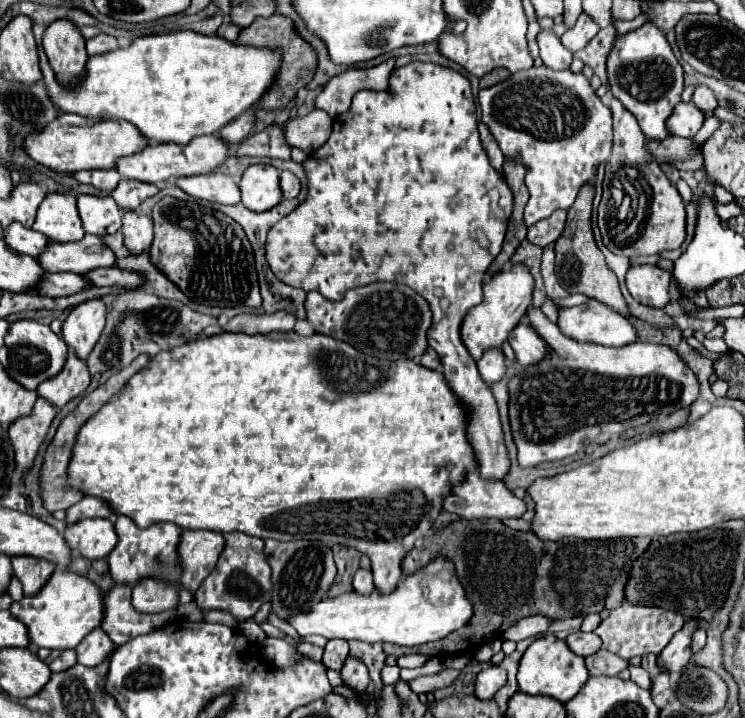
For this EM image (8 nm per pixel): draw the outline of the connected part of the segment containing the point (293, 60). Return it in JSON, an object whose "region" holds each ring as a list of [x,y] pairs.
{"region":[[[273,14],[271,18],[257,18],[251,26],[241,30],[235,44],[249,44],[255,48],[271,48],[271,50],[279,48],[283,52],[283,56],[281,56],[283,64],[279,66],[279,76],[275,78],[273,88],[267,90],[267,96],[263,96],[263,100],[259,100],[259,104],[255,104],[255,110],[283,110],[295,98],[297,90],[307,86],[315,74],[315,66],[317,66],[315,50],[303,38],[299,38],[299,34],[293,28],[293,22],[285,16]]]}

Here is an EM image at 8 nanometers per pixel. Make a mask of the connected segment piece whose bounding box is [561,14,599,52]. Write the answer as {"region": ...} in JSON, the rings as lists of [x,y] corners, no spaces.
{"region":[[[581,14],[579,20],[577,20],[577,24],[561,36],[561,42],[563,42],[563,46],[565,46],[567,50],[577,52],[577,50],[585,48],[587,42],[589,42],[597,32],[599,32],[599,26],[597,26],[587,14]]]}

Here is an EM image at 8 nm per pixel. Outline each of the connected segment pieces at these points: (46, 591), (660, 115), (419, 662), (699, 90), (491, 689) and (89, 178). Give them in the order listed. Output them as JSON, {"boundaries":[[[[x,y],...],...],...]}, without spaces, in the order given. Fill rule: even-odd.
{"boundaries":[[[[55,572],[39,596],[25,596],[19,602],[11,604],[11,614],[27,624],[31,634],[31,644],[39,648],[75,648],[91,630],[99,628],[105,616],[103,610],[103,592],[87,576],[73,572]]],[[[651,22],[615,36],[613,48],[607,56],[607,78],[611,94],[637,118],[641,132],[651,140],[663,140],[669,136],[665,126],[675,104],[681,102],[683,92],[683,68],[677,62],[665,34]]],[[[411,654],[397,659],[400,668],[416,668],[423,666],[429,658],[422,654]]],[[[697,86],[695,88],[695,92],[693,92],[693,100],[691,100],[697,108],[701,108],[701,112],[705,112],[705,114],[709,114],[709,112],[713,112],[719,104],[717,104],[717,100],[715,100],[715,96],[713,96],[713,92],[707,88],[707,86]]],[[[489,666],[487,670],[481,670],[475,678],[475,696],[479,696],[479,700],[491,700],[495,692],[505,684],[505,680],[507,672],[503,672],[503,668],[499,666]]],[[[113,168],[111,170],[81,170],[75,174],[75,180],[83,182],[83,184],[93,184],[99,190],[113,192],[117,182],[121,180],[121,176]]]]}

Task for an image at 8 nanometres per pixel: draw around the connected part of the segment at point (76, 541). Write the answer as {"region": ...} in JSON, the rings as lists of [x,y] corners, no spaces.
{"region":[[[87,518],[83,522],[67,526],[63,536],[75,554],[89,560],[107,558],[117,544],[115,526],[109,518]]]}

